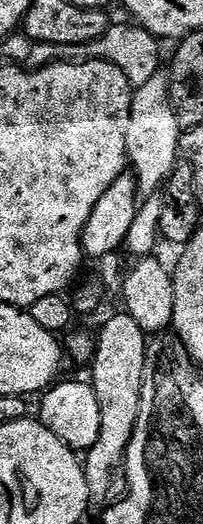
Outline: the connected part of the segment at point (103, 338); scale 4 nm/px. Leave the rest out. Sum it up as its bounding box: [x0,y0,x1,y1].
[83,312,150,496]

